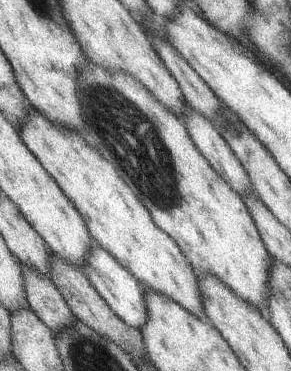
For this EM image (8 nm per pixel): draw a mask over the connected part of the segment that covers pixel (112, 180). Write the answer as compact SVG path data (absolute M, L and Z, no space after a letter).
M29 105L19 134L30 153L53 177L64 195L84 218L95 245L111 253L139 281L143 289L161 293L178 305L205 319L199 279L179 245L152 221L146 206L118 175L114 167L86 138L53 124Z

